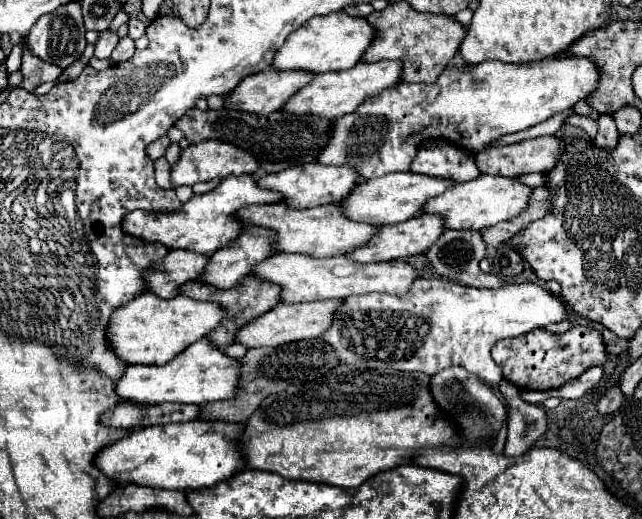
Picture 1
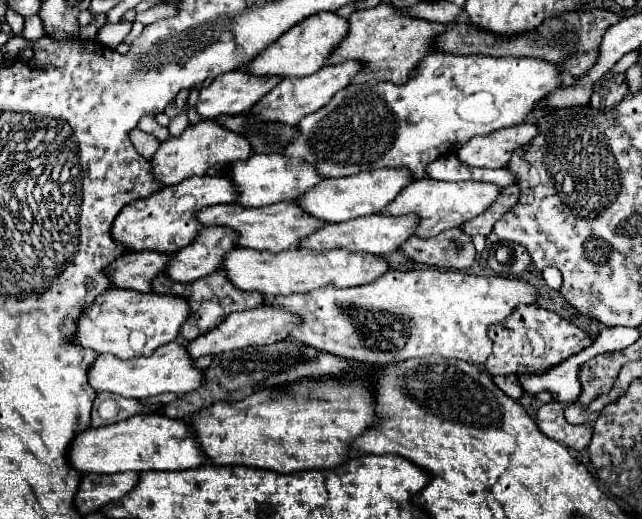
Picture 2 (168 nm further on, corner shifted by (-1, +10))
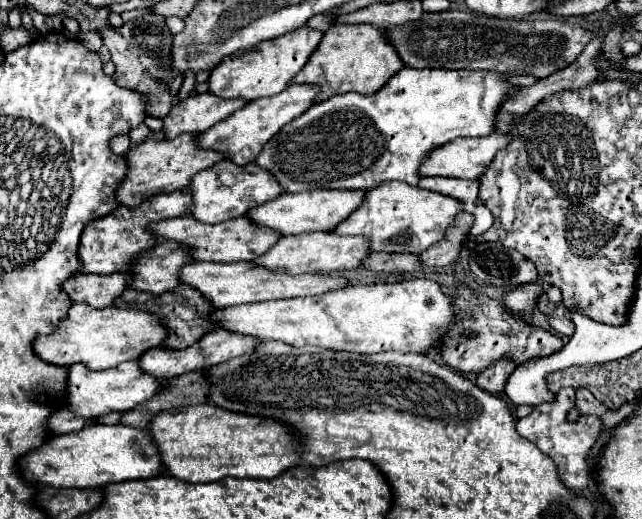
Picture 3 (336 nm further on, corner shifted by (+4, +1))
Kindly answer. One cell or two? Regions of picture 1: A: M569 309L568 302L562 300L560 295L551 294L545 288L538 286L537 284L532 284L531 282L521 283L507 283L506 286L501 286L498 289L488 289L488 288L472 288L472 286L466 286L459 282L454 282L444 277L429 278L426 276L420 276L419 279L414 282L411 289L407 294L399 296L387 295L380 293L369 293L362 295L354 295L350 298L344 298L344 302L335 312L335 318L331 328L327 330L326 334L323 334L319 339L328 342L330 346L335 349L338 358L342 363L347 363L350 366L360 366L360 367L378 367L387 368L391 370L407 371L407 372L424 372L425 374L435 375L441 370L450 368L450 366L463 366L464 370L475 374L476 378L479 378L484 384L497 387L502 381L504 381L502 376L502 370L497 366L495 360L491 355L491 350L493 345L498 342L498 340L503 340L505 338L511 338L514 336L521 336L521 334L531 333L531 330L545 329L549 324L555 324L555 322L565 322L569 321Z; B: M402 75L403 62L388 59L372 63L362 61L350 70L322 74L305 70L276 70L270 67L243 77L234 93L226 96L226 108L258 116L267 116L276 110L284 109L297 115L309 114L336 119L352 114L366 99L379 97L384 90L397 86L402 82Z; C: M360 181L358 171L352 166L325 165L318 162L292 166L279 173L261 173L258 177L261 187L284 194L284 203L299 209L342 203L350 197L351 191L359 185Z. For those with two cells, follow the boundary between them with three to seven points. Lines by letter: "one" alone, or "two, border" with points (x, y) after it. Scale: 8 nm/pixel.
A: one
B: two, border (316, 74), (299, 91), (282, 108)
C: one

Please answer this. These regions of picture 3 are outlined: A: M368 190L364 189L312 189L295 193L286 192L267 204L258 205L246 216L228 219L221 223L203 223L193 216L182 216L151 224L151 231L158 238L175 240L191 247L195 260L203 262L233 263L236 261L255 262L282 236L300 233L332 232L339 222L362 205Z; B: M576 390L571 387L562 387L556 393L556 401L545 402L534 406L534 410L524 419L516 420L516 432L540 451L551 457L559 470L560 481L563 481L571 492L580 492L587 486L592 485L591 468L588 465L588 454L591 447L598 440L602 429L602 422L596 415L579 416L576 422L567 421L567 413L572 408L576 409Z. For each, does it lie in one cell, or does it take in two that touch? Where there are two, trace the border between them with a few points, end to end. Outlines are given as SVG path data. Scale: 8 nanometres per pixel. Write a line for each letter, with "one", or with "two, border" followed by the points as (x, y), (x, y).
A: two, border (245, 216), (248, 216), (258, 224), (263, 224), (277, 230), (282, 235)
B: one

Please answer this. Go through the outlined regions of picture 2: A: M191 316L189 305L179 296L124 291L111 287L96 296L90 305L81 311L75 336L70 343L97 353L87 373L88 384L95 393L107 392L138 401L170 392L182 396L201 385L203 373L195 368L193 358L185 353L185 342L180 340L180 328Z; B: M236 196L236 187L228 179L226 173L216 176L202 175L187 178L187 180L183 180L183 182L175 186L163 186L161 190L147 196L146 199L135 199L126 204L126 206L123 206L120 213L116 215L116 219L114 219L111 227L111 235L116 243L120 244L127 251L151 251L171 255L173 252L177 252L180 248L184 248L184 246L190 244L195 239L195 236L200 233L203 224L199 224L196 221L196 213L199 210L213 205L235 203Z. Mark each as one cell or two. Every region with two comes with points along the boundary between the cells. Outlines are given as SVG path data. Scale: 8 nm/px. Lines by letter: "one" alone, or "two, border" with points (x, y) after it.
A: two, border (179, 340), (173, 339), (164, 343), (147, 356), (120, 359), (107, 352), (97, 354)
B: one

